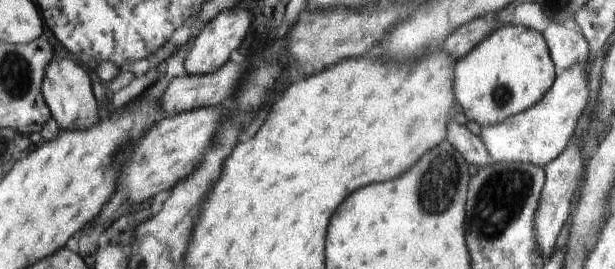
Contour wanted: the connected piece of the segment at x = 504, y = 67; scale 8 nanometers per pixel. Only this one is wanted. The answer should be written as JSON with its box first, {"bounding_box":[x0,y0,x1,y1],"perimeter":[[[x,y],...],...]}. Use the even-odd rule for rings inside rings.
{"bounding_box":[454,24,556,128],"perimeter":[[[503,24],[467,56],[455,61],[454,98],[474,128],[496,126],[542,100],[556,76],[548,45],[541,33],[520,25]]]}

